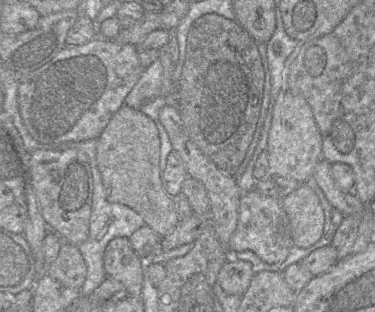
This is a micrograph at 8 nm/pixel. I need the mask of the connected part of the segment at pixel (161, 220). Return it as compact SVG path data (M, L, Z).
M122 105L96 140L97 166L108 201L128 206L159 236L167 235L180 220L174 199L163 188L159 169L160 139L154 121L141 111Z

